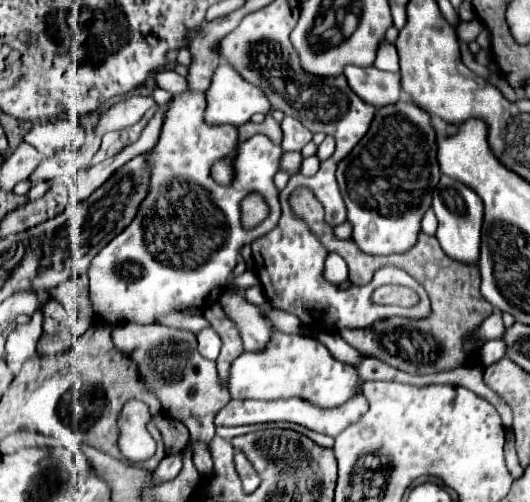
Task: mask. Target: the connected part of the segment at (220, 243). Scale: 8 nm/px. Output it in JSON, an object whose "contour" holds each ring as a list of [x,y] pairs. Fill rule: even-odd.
{"contour":[[[184,92],[178,94],[166,112],[166,120],[160,132],[160,140],[156,148],[146,156],[146,164],[150,170],[148,194],[142,200],[138,214],[134,220],[92,260],[88,278],[90,278],[90,304],[94,314],[116,326],[124,322],[134,324],[158,324],[164,314],[170,314],[178,308],[206,308],[218,300],[220,290],[226,288],[228,276],[232,274],[238,262],[240,246],[252,242],[260,234],[272,230],[272,226],[280,218],[280,204],[278,192],[274,188],[274,174],[278,172],[278,162],[282,148],[274,144],[268,136],[256,134],[250,140],[238,144],[236,126],[208,126],[202,120],[204,114],[204,92]],[[238,148],[238,158],[234,162],[236,174],[230,186],[218,186],[210,178],[210,166]],[[258,192],[268,208],[270,214],[258,226],[246,230],[242,228],[242,198],[248,194]]]}

